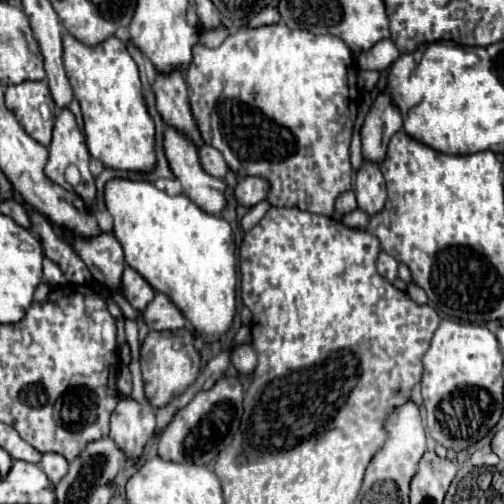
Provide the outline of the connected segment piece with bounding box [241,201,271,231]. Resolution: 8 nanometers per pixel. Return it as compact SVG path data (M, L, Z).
M263 201L263 203L257 203L245 217L243 217L243 221L241 221L241 225L243 225L243 229L247 231L247 229L251 229L267 211L271 209L271 203L269 201Z

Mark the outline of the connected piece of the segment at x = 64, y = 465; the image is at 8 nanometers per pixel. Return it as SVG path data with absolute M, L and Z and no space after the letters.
M47 453L43 455L39 467L45 471L47 479L51 481L53 487L57 487L61 483L61 479L67 475L69 471L69 463L61 457L61 455L55 455L55 453Z

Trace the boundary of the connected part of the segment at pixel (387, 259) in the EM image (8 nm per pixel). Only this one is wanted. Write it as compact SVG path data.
M383 251L377 259L377 271L383 279L387 279L389 283L395 283L395 279L397 279L397 261L391 259L391 255L387 255Z

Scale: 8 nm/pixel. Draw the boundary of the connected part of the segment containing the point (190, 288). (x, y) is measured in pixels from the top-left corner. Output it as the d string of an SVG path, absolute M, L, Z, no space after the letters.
M113 179L105 185L105 205L115 223L115 237L119 239L125 251L125 263L139 271L143 279L157 291L171 299L171 303L183 313L183 317L191 323L193 333L203 337L205 343L215 343L221 335L225 335L235 317L235 243L231 225L215 215L207 215L191 199L185 195L167 195L159 191L149 181L129 181L129 179Z

